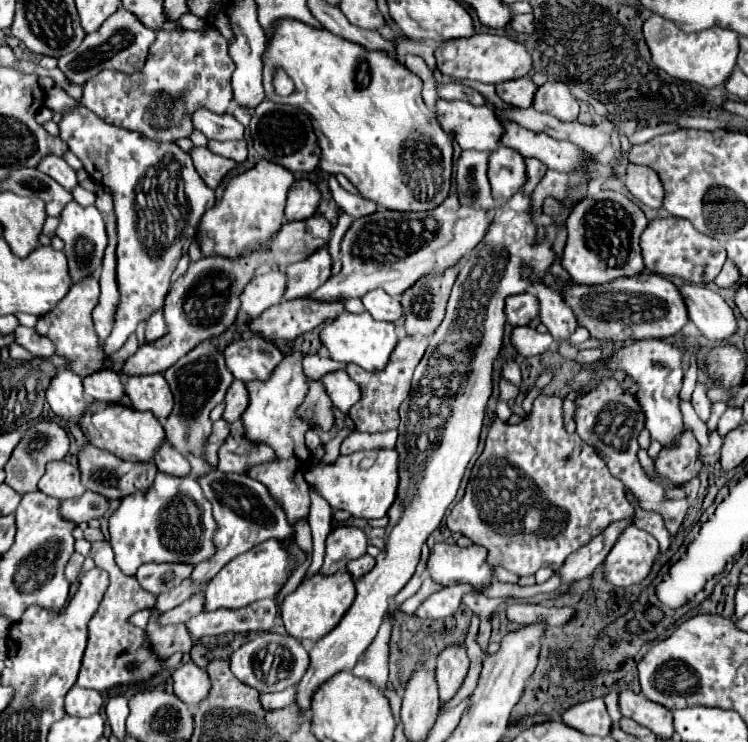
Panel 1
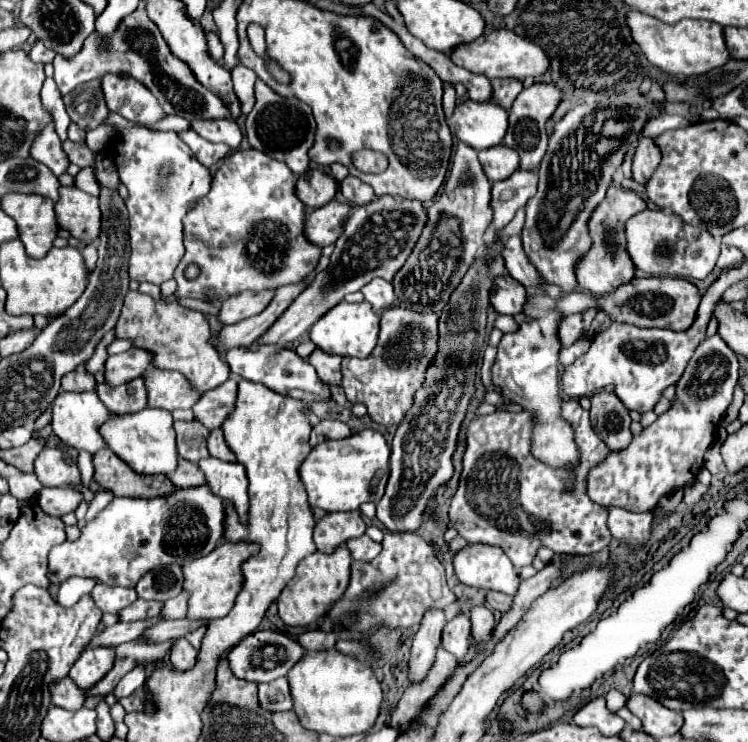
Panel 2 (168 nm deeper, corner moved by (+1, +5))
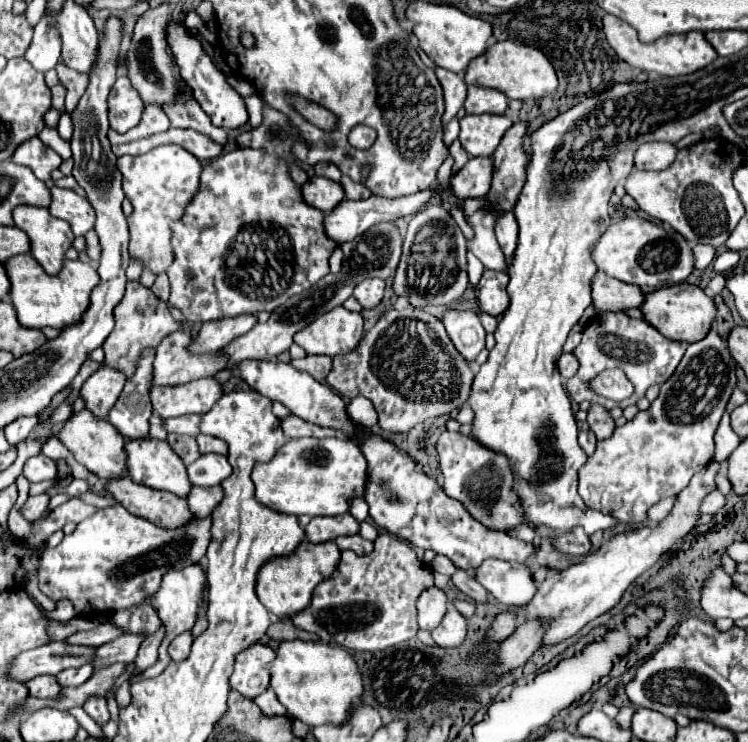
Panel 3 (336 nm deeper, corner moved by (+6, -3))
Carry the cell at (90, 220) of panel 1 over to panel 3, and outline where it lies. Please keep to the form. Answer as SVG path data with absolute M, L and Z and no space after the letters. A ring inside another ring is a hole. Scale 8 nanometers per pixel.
M52 187L50 195L52 195L52 203L48 207L50 215L68 221L76 237L86 235L86 231L94 227L96 215L86 197L80 197L72 189L60 189L60 187Z

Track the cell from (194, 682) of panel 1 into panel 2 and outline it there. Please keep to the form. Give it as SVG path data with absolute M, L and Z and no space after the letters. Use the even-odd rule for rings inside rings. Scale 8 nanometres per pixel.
M183 637L183 639L177 639L171 653L169 653L169 659L171 659L171 665L173 669L177 671L189 671L195 667L197 663L197 651L193 649L193 645Z

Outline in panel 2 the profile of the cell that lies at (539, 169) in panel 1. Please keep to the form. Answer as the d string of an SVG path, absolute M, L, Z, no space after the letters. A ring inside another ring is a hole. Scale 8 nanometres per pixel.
M517 169L509 179L493 183L491 207L493 207L493 227L503 229L515 215L515 211L535 195L537 171L535 169Z

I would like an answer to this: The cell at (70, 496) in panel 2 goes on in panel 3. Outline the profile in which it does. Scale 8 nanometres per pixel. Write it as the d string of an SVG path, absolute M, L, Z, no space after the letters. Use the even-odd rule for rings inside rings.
M34 495L34 497L28 497L28 501L22 505L20 513L24 515L26 521L36 521L44 515L48 507L48 495Z

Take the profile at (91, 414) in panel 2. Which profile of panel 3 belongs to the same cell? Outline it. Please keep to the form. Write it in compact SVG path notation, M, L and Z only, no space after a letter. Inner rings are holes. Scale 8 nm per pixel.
M82 409L64 425L64 429L58 433L58 439L70 449L70 453L80 465L84 465L90 473L98 475L102 481L126 475L126 451L124 451L126 439L106 419L94 419L94 415Z

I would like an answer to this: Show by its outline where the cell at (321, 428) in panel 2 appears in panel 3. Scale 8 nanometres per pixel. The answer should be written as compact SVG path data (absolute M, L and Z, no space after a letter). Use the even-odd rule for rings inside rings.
M286 415L280 419L282 431L288 435L288 439L298 439L298 437L332 437L336 435L334 431L320 427L320 425L312 425L300 417L294 415Z

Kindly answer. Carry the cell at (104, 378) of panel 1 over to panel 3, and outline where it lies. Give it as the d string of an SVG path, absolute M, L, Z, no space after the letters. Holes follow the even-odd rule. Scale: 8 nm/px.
M144 349L140 353L140 359L136 363L136 373L126 379L122 393L108 415L108 421L126 439L148 437L150 431L148 419L152 415L148 391L150 391L150 369L154 355L156 355L154 349Z

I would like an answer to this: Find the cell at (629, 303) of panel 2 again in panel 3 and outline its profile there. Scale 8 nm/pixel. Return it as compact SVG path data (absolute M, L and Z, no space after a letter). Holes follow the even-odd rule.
M682 283L674 287L664 287L654 293L646 295L646 303L642 305L644 319L658 327L662 335L674 341L686 341L686 343L696 343L704 339L712 327L712 321L716 319L716 303L714 297L708 297L700 287Z

